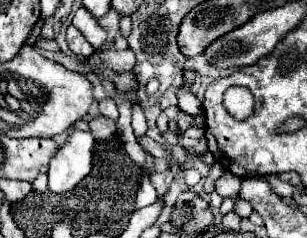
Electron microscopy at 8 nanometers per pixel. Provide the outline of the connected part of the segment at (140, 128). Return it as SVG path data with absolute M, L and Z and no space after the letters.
M132 93L132 97L134 97L134 109L132 109L132 129L134 129L136 137L140 137L140 135L144 135L144 133L146 133L146 117L142 115L142 109L140 109L138 99L136 99L136 95L134 95L134 93Z

